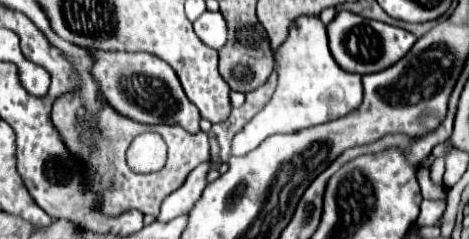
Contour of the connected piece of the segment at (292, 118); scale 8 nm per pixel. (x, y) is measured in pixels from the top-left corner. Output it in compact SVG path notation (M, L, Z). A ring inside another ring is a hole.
M302 16L290 28L282 48L276 52L278 86L272 100L234 136L232 156L246 156L272 134L294 134L298 130L324 124L356 110L362 102L362 82L358 74L342 70L328 48L326 26L320 18Z

